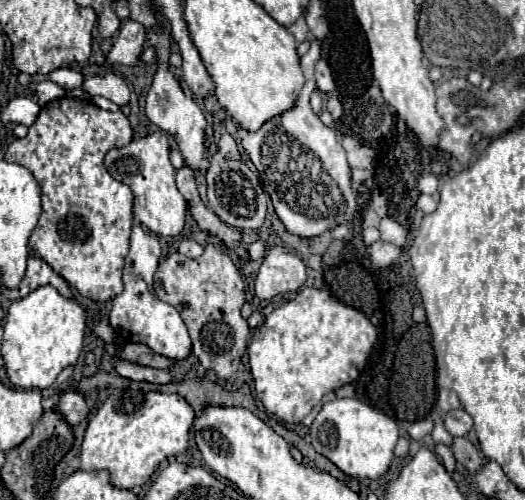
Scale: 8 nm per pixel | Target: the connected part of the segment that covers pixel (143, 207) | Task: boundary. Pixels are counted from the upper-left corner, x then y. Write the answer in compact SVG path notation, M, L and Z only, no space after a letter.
M155 131L153 135L131 141L125 147L111 149L105 155L105 165L107 165L107 171L117 181L131 187L131 191L135 195L135 203L133 203L135 221L139 221L141 225L145 225L149 231L153 231L157 235L173 237L173 235L181 233L181 229L185 225L187 203L175 185L175 167L169 161L167 133Z

